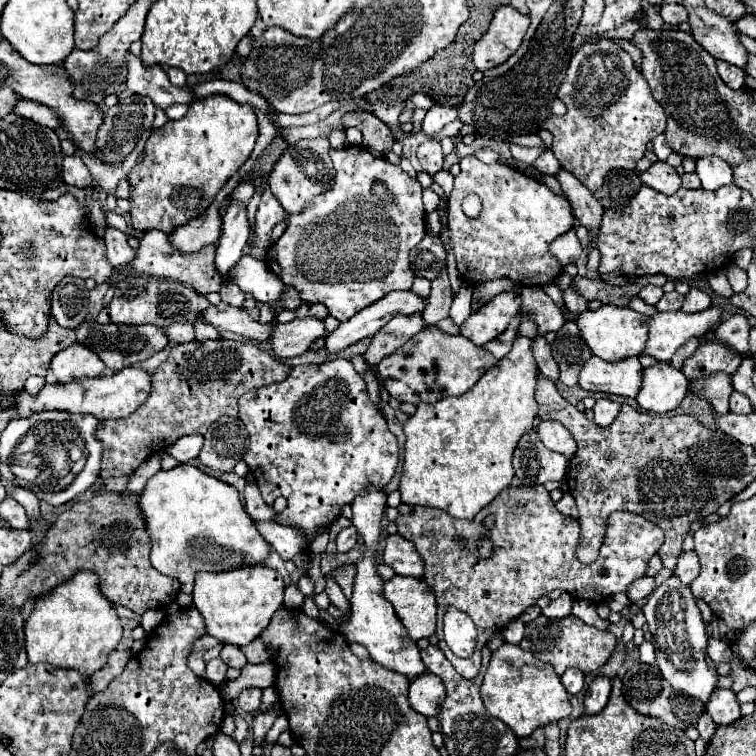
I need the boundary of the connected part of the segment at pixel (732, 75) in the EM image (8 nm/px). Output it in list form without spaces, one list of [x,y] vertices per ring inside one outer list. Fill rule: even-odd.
[[[716,61],[718,75],[730,89],[742,89],[744,87],[744,71],[740,71],[736,65],[730,65],[726,61]]]

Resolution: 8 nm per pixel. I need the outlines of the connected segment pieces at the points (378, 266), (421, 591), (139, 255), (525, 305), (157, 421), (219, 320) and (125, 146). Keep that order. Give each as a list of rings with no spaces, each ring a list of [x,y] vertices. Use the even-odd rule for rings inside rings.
[[[346,147],[340,151],[332,149],[330,159],[336,169],[334,187],[320,193],[302,213],[288,217],[288,227],[284,235],[268,249],[266,263],[286,285],[300,291],[302,301],[326,305],[330,315],[344,323],[366,305],[372,305],[372,301],[380,301],[380,297],[386,293],[412,287],[416,275],[412,275],[410,269],[410,251],[426,235],[426,213],[420,197],[420,183],[408,177],[400,167],[388,163],[384,157],[374,157],[366,147]],[[374,179],[382,179],[388,185],[388,189],[394,193],[396,207],[386,205],[372,195],[370,187]]]
[[[394,575],[384,583],[384,597],[394,605],[398,619],[414,641],[434,635],[436,595],[422,579]]]
[[[146,231],[142,237],[140,237],[140,243],[136,247],[136,257],[134,261],[130,261],[130,267],[142,271],[142,273],[148,273],[152,277],[164,277],[164,279],[178,279],[178,281],[184,281],[184,283],[190,283],[196,287],[198,293],[210,293],[210,291],[218,291],[220,285],[224,283],[224,277],[220,277],[216,273],[216,267],[214,267],[214,253],[216,253],[216,245],[208,245],[206,249],[198,251],[198,253],[192,253],[192,255],[182,255],[178,251],[174,251],[170,247],[170,241],[168,241],[168,235],[162,233],[162,231]]]
[[[522,287],[522,311],[528,313],[528,319],[538,325],[538,333],[556,333],[564,325],[562,311],[554,305],[554,301],[542,291],[542,287]]]
[[[192,341],[174,345],[170,359],[164,361],[152,377],[152,391],[140,409],[130,417],[104,421],[98,437],[104,441],[100,475],[120,477],[132,475],[154,451],[170,447],[184,435],[206,433],[206,429],[222,415],[238,415],[238,399],[260,385],[272,385],[288,377],[290,367],[270,353],[238,341]],[[216,355],[216,359],[212,359]],[[198,373],[204,373],[200,379]]]
[[[218,303],[210,305],[208,309],[198,313],[198,319],[202,323],[214,325],[216,329],[226,329],[238,335],[244,335],[248,339],[258,339],[258,341],[268,341],[272,333],[272,325],[260,325],[258,321],[252,321],[246,309],[232,307],[228,303]]]
[[[132,95],[124,101],[118,101],[114,107],[110,107],[104,115],[104,123],[102,123],[102,127],[98,131],[98,139],[96,139],[96,147],[102,153],[102,161],[110,163],[110,165],[122,163],[132,153],[132,149],[136,147],[142,133],[146,129],[152,129],[154,111],[156,111],[156,107],[152,105],[152,99],[144,97],[144,95]]]

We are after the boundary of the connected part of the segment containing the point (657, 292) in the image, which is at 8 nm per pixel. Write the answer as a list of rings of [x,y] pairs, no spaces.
[[[646,285],[646,287],[642,287],[640,289],[640,299],[642,301],[646,301],[648,305],[656,305],[658,301],[660,301],[660,297],[664,295],[664,291],[660,289],[660,287],[654,287],[654,285]]]

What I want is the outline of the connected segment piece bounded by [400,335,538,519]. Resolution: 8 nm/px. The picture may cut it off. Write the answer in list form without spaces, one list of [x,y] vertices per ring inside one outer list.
[[[518,335],[512,353],[500,359],[478,383],[458,397],[444,397],[434,405],[420,405],[416,413],[404,425],[404,469],[400,479],[402,503],[426,505],[448,511],[458,519],[472,519],[482,507],[486,507],[502,489],[514,479],[512,455],[524,433],[532,431],[538,415],[538,401],[534,397],[538,383],[538,365],[532,357],[532,339]]]

